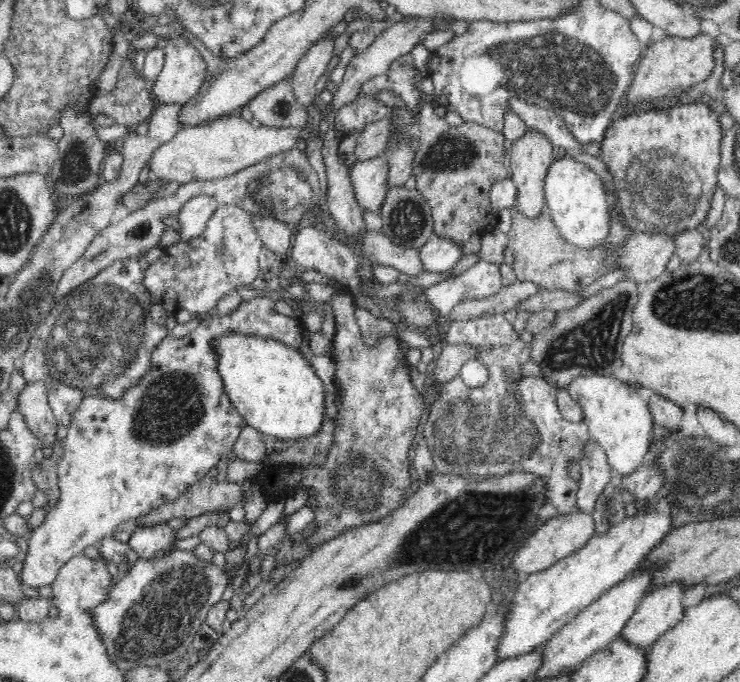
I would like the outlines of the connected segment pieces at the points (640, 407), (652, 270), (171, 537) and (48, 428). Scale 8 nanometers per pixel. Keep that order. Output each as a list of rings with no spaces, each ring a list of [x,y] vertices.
[[[598,372],[571,380],[566,389],[569,396],[581,406],[583,424],[607,455],[612,473],[628,476],[642,466],[651,452],[649,439],[652,438],[654,422],[649,403],[642,400],[630,382],[619,380],[613,374]]]
[[[641,231],[632,234],[623,253],[618,254],[615,267],[625,270],[624,278],[641,285],[657,279],[676,251],[675,238],[679,233]]]
[[[167,524],[136,528],[128,544],[138,553],[140,559],[152,559],[173,549],[176,533]]]
[[[44,381],[27,382],[18,397],[18,409],[24,415],[28,428],[44,445],[56,442],[58,425],[49,405],[47,386]]]

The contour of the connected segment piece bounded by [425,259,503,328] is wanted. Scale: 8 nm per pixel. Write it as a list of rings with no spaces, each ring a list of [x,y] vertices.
[[[479,259],[461,275],[434,284],[425,289],[425,293],[439,328],[446,321],[452,322],[449,314],[458,303],[490,298],[502,287],[499,264]]]

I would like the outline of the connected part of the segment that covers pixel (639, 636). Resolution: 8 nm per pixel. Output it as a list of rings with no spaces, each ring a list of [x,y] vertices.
[[[673,584],[646,593],[619,636],[636,648],[649,648],[684,616],[684,592],[680,585]]]

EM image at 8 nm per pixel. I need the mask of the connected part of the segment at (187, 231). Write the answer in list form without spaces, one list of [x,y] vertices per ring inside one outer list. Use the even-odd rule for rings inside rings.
[[[205,194],[191,198],[178,214],[181,226],[180,238],[196,238],[205,229],[208,219],[214,214],[218,205],[214,197]]]

